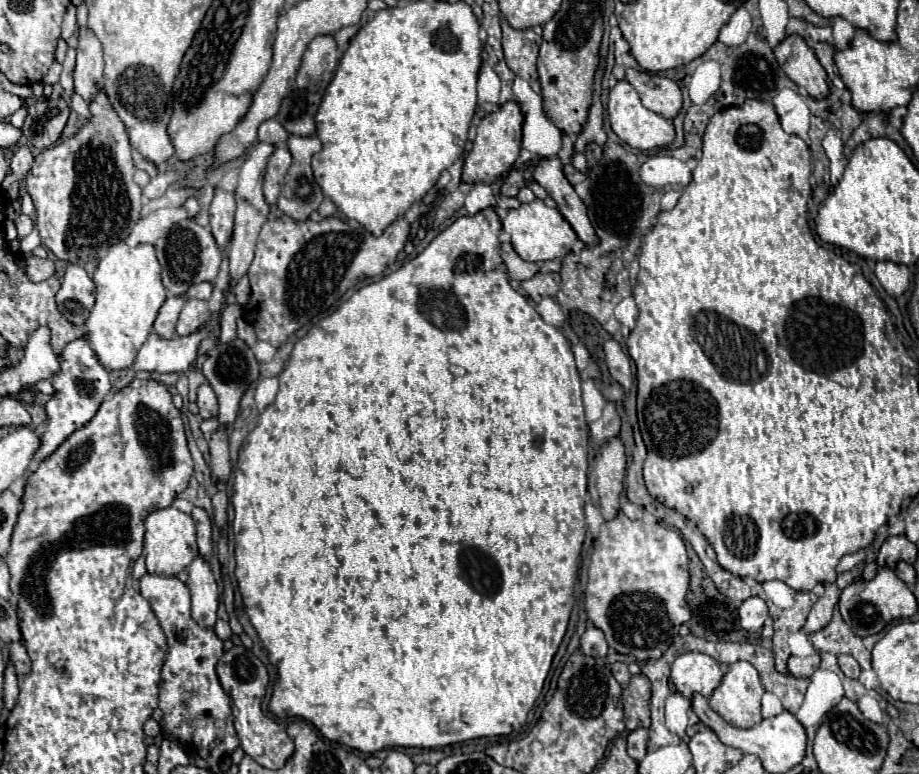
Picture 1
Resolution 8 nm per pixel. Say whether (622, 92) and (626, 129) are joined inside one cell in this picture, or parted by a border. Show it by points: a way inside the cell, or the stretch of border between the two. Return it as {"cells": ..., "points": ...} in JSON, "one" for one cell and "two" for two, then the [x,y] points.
{"cells":"one","points":[[621,111]]}

